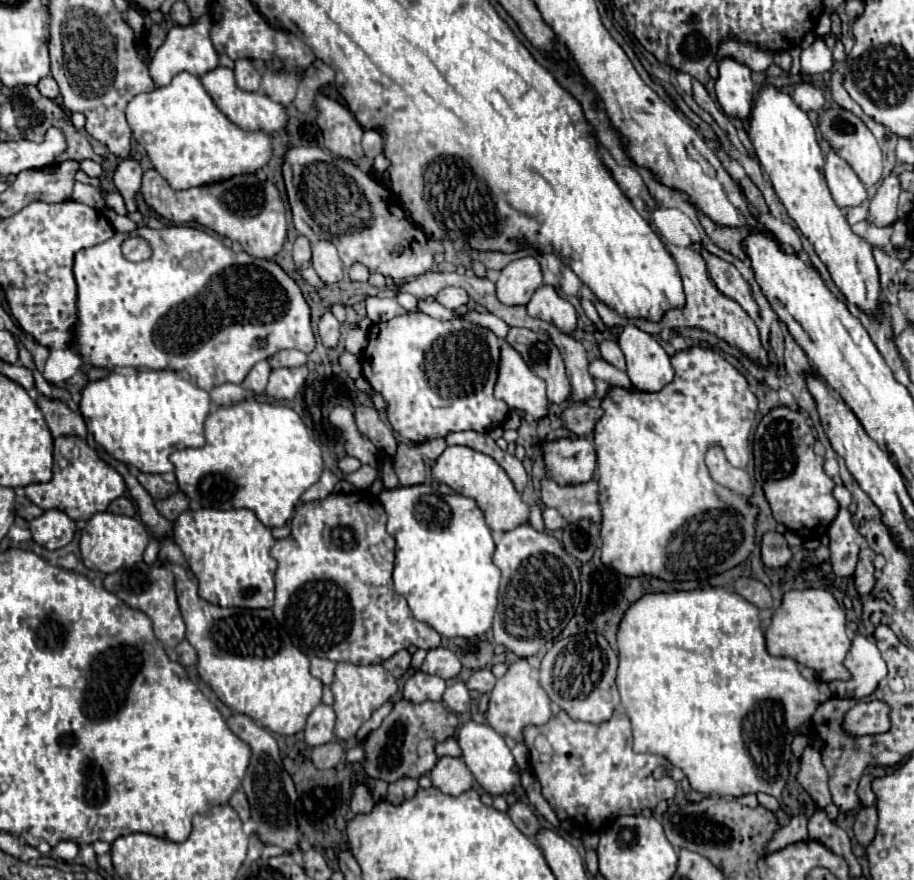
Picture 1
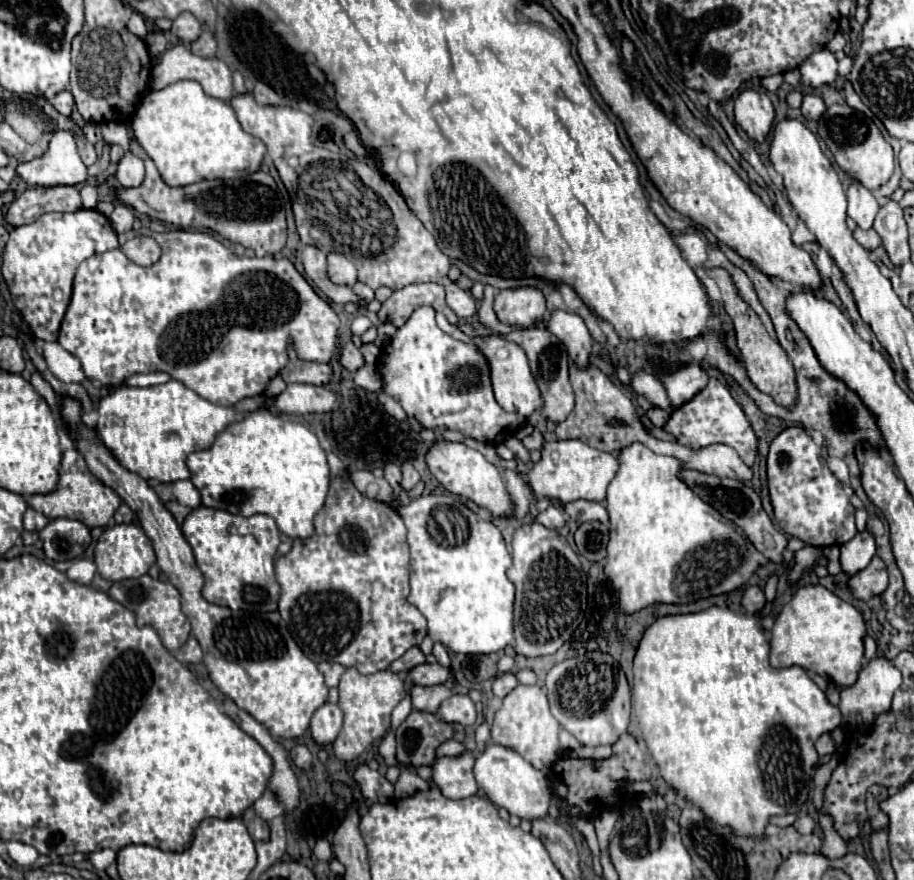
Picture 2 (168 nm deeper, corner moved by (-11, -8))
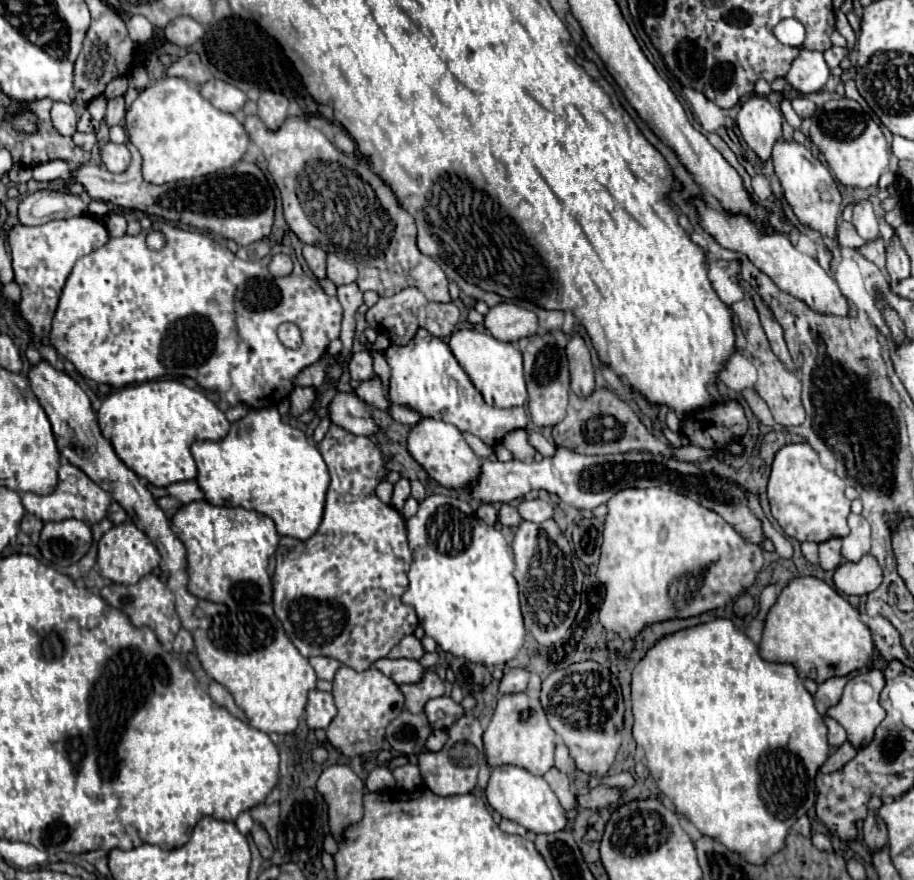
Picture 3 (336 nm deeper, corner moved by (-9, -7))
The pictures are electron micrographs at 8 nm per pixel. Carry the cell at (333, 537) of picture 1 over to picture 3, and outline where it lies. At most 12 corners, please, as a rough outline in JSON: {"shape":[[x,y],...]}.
{"shape":[[332,424],[324,520],[276,548],[306,658],[366,670],[418,618],[406,524],[366,436]]}

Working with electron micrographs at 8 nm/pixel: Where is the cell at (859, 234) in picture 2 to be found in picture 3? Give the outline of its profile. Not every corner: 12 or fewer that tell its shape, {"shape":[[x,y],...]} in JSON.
{"shape":[[838,222],[836,244],[860,248],[866,244],[850,222]]}

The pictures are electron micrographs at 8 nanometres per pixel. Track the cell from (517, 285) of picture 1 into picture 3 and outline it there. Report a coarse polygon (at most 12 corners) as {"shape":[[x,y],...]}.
{"shape":[[504,302],[484,326],[496,340],[516,344],[536,334],[534,312]]}

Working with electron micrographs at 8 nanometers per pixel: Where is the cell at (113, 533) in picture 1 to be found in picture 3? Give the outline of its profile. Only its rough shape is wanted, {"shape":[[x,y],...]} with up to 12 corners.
{"shape":[[132,522],[98,542],[100,574],[136,584],[160,562]]}

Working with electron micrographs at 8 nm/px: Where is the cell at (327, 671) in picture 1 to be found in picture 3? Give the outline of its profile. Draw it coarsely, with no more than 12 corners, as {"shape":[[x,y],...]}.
{"shape":[[312,656],[316,676],[332,680],[342,666],[338,660],[326,656]]}

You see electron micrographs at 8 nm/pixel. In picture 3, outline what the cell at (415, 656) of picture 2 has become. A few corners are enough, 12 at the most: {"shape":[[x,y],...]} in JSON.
{"shape":[[404,636],[390,658],[420,660],[424,656],[420,640]]}

